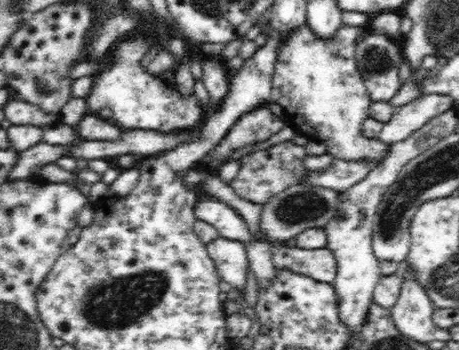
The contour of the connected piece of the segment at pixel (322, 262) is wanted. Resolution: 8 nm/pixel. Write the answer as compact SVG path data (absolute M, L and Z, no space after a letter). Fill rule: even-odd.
M286 244L272 250L271 260L277 269L288 269L328 284L333 284L337 273L335 253L326 247L304 250Z

